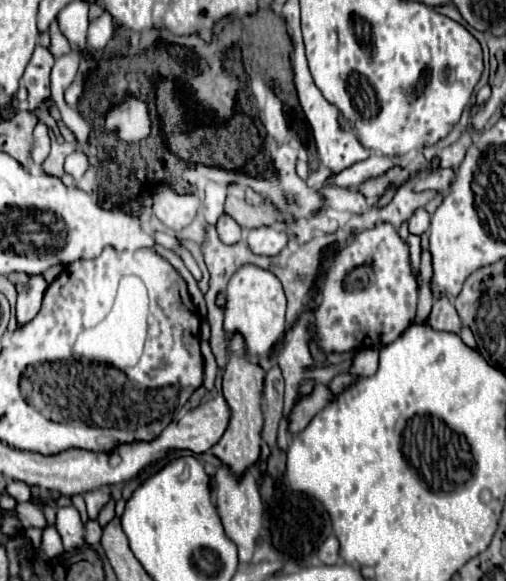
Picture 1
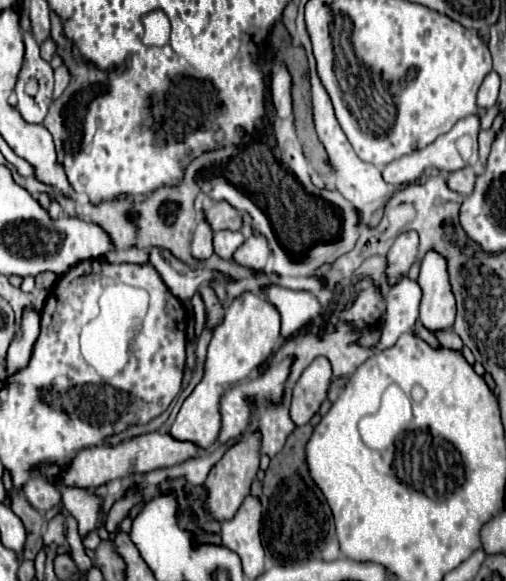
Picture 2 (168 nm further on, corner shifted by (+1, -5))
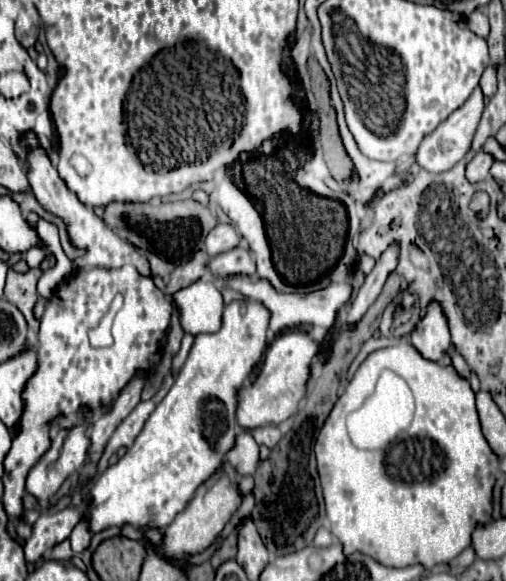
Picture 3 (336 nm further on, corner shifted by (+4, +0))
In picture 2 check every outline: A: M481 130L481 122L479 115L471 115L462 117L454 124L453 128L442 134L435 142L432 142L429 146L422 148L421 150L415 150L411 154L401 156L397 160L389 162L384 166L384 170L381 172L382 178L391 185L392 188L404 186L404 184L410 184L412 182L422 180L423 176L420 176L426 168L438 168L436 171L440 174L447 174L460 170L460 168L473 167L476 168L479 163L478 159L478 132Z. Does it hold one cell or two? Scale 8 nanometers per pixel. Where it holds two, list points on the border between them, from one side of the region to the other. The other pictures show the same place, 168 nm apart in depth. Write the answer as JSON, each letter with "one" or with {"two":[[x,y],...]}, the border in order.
{"A":"one"}

